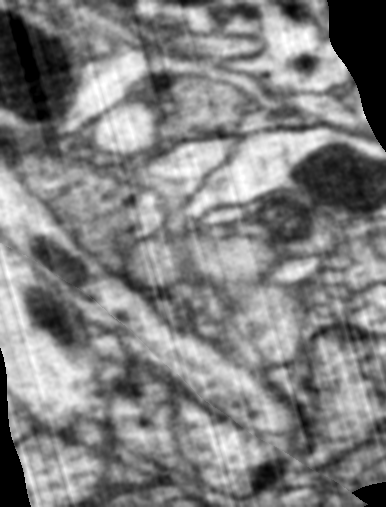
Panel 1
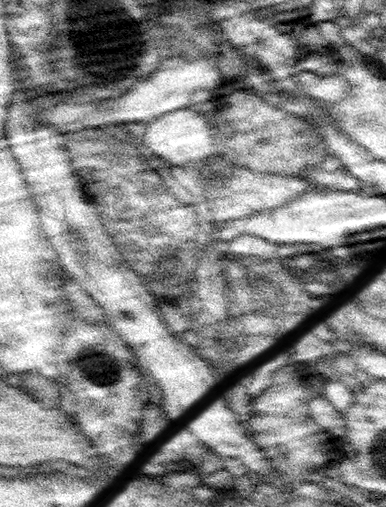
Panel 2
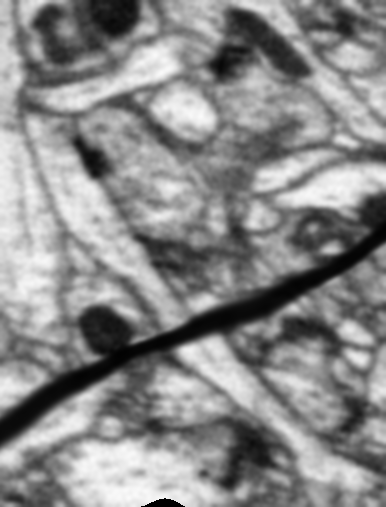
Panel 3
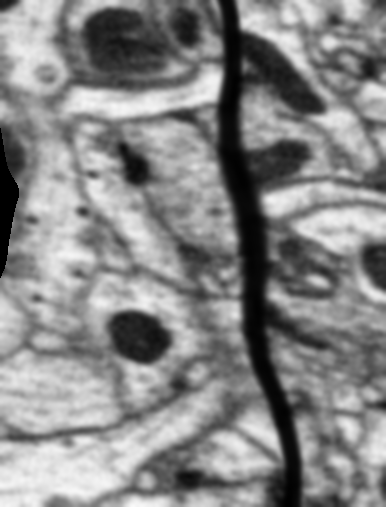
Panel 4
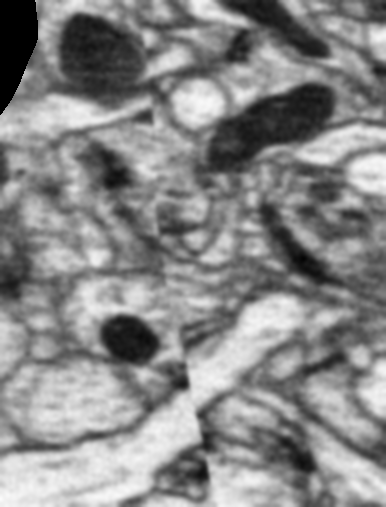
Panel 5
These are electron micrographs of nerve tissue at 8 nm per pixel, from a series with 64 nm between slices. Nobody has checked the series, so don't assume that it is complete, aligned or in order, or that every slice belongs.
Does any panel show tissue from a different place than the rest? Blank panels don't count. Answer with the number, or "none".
none

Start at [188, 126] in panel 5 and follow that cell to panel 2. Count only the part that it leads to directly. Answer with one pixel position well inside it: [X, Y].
[185, 138]

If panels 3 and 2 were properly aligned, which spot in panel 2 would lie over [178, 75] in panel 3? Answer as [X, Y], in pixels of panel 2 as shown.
[175, 109]

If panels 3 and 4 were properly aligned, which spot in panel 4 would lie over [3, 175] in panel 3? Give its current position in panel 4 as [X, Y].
[47, 173]

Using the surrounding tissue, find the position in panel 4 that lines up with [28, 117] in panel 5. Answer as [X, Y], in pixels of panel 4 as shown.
[46, 106]

